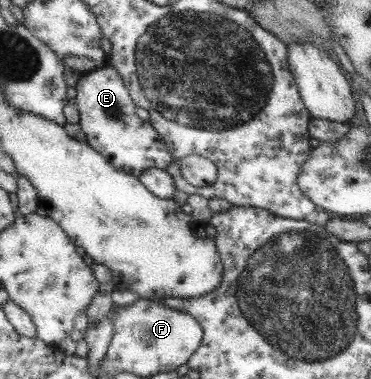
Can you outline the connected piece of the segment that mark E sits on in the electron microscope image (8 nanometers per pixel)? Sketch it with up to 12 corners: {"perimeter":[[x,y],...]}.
{"perimeter":[[112,67],[75,84],[85,144],[139,177],[172,157]]}

